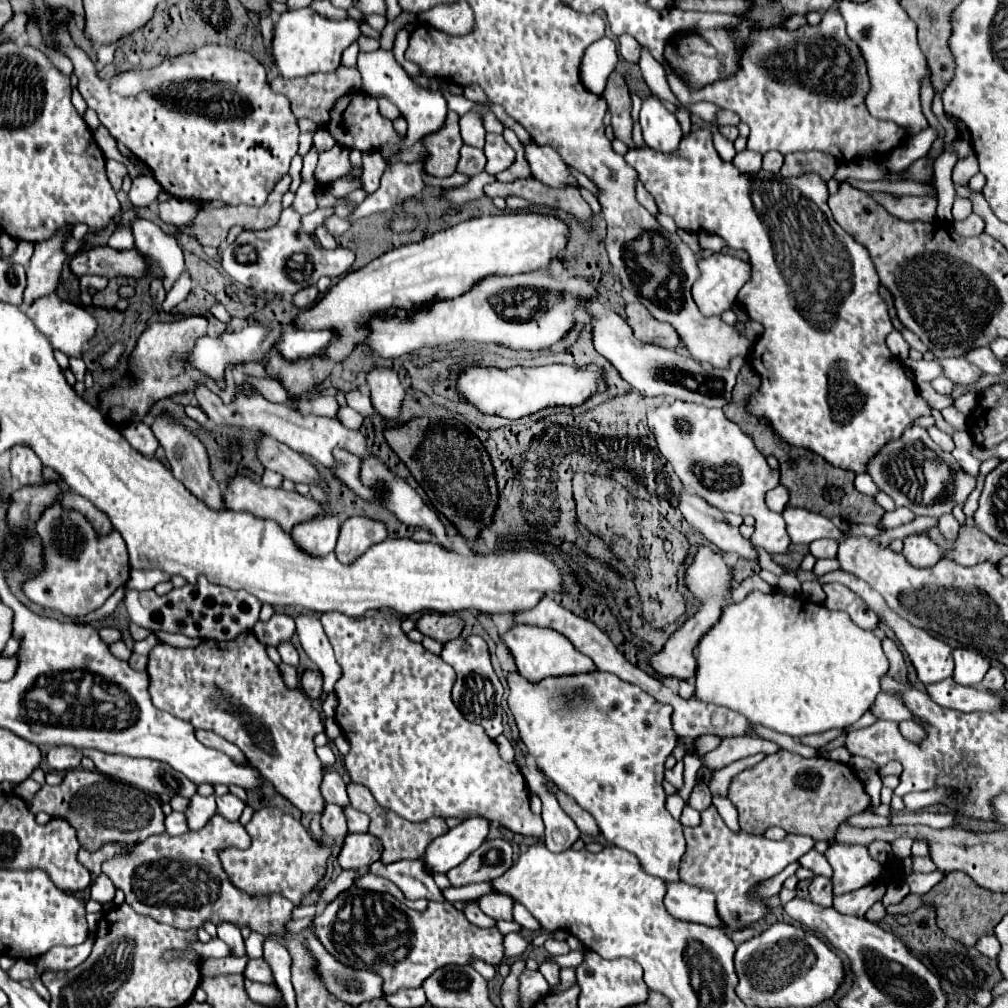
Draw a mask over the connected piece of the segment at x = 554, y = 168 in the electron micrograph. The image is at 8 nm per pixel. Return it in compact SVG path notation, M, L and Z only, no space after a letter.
M531 141L529 145L525 145L525 159L531 163L533 177L539 179L543 185L551 189L579 189L577 179L571 175L571 167L553 147L541 147Z

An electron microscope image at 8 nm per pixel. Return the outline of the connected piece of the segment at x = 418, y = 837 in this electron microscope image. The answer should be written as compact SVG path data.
M349 783L347 785L347 793L349 793L349 801L351 801L351 807L353 809L359 809L363 813L367 813L371 817L371 827L369 827L369 833L377 835L383 843L383 863L393 863L393 861L401 861L401 859L419 859L427 847L427 843L433 839L433 837L439 837L443 833L449 831L445 819L441 817L431 817L423 823L411 823L399 815L395 815L393 811L387 811L383 809L375 797L371 795L371 791L367 787L361 787L361 785L355 785L355 783Z

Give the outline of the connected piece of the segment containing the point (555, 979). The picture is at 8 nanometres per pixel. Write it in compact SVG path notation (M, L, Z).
M543 961L543 963L539 965L539 971L543 973L543 977L549 979L551 989L559 983L559 971L561 971L561 967L559 967L557 963L553 963L553 961Z

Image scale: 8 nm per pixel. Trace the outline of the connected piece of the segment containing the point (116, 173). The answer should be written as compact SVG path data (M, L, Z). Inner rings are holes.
M107 159L107 177L109 177L109 181L111 181L115 191L121 191L123 177L127 177L127 175L129 175L129 171L127 171L127 167L123 163Z

